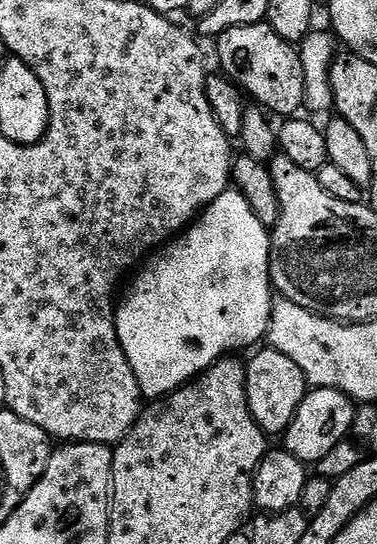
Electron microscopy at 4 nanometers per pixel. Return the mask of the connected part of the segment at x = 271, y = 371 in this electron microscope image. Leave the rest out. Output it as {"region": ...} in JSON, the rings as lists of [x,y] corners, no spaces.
{"region":[[[269,346],[263,350],[257,350],[257,355],[246,363],[246,401],[254,421],[264,434],[280,437],[288,430],[290,421],[294,421],[294,413],[298,413],[298,405],[302,405],[310,388],[302,369],[298,369],[286,353],[278,353]]]}

